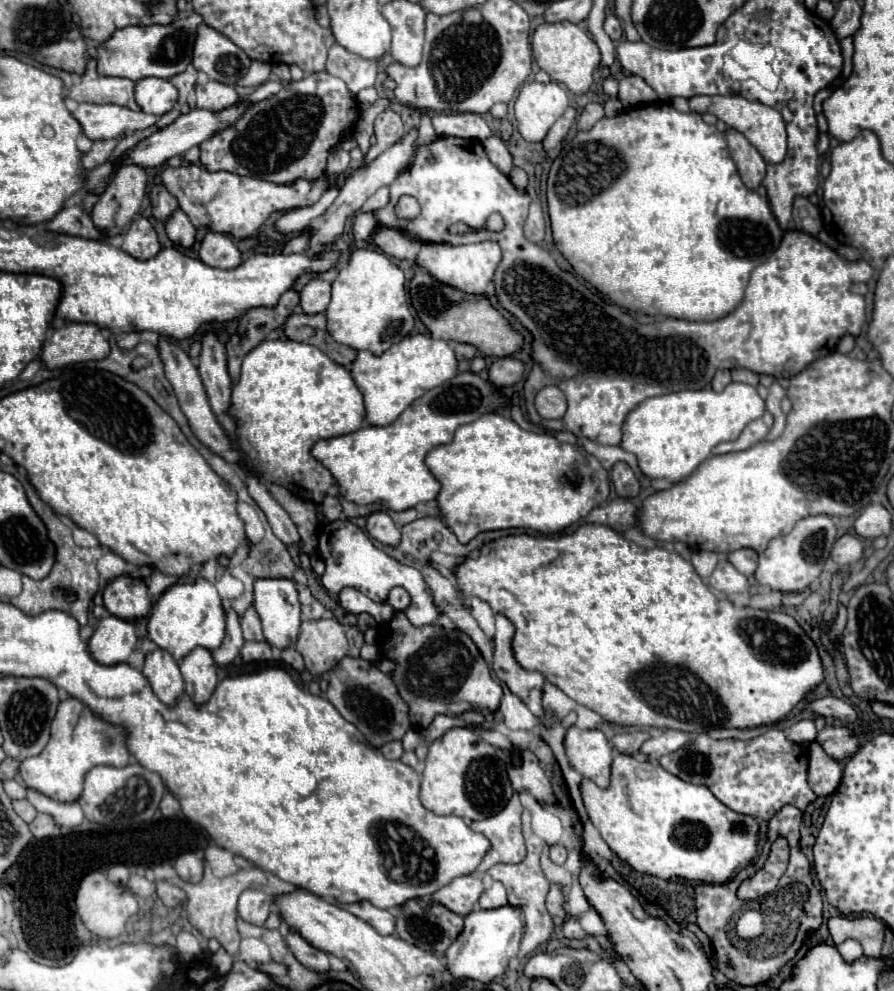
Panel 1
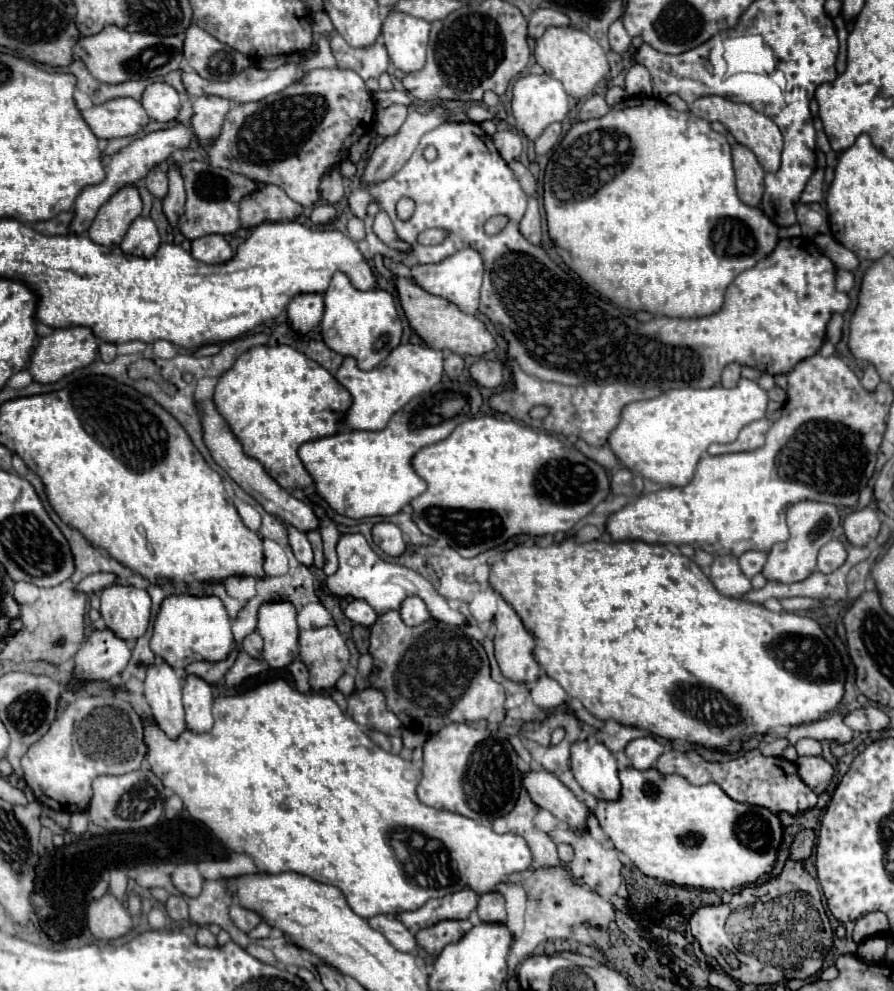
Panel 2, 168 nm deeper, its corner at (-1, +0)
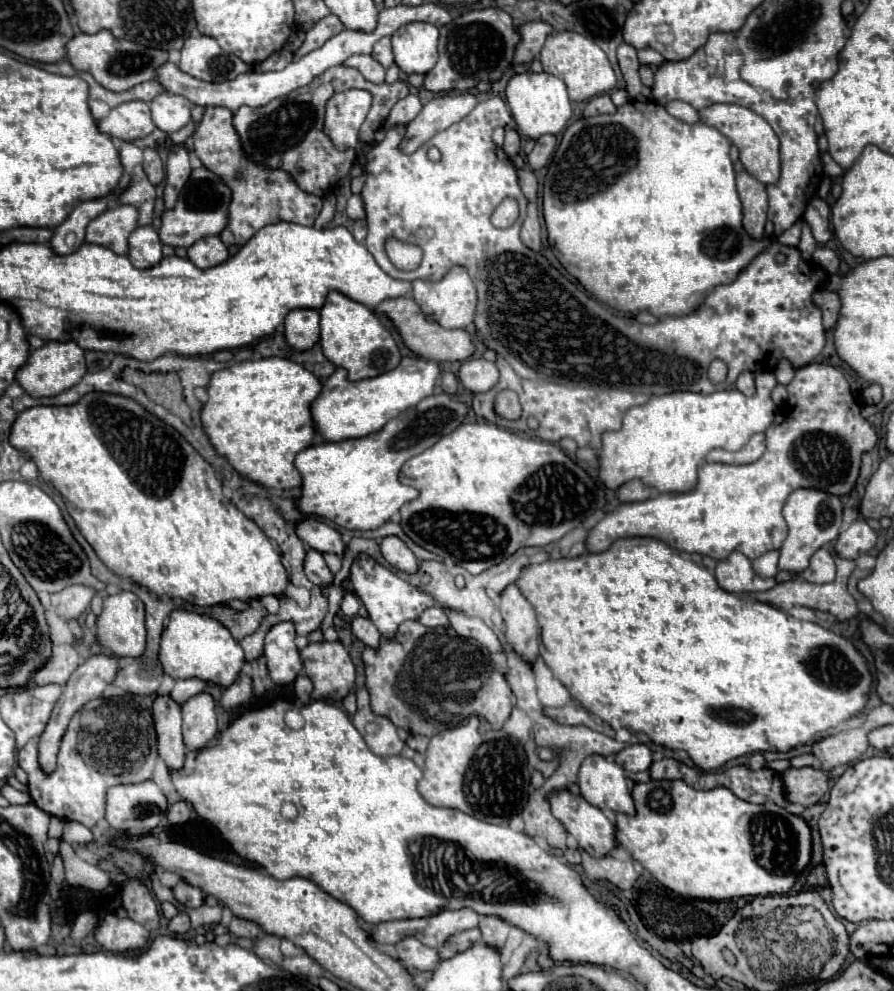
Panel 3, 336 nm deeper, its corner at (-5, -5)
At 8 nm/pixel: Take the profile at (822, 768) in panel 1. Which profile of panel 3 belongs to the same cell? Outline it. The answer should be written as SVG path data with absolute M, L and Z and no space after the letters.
M792 767L784 775L786 799L804 807L816 805L828 793L828 777L822 769L814 767Z

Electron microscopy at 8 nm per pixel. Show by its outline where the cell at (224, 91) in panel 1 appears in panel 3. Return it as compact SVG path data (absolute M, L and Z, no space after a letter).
M206 107L204 109L204 117L194 131L194 151L202 159L204 167L220 175L222 181L232 189L230 223L220 233L220 239L228 247L244 245L246 241L250 241L250 237L254 237L254 233L258 233L258 229L278 223L278 221L314 225L322 209L322 199L298 189L298 185L286 171L280 171L280 169L270 171L262 165L248 163L242 153L238 133L232 125L230 109L226 107Z

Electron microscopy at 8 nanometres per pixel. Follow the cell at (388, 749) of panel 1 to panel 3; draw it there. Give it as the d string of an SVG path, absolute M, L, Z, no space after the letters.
M366 687L356 689L358 695L358 711L352 715L352 725L362 733L362 737L368 741L366 745L376 755L398 755L404 747L404 741L398 737L396 727L380 715L374 715L368 703L368 691Z

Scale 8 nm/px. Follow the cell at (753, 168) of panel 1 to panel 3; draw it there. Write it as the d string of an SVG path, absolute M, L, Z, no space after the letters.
M748 171L736 173L738 195L744 207L744 229L754 237L762 239L764 225L766 225L766 211L768 211L768 197L766 187L752 177Z

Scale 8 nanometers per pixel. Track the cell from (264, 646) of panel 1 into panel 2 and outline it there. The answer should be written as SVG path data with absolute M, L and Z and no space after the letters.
M240 650L236 656L236 662L230 666L230 670L224 676L224 684L226 684L226 688L232 688L232 686L244 682L246 678L260 674L260 670L262 670L262 660L250 658L244 650Z

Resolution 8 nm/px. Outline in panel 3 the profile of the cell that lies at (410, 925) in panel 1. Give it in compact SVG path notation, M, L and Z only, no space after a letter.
M468 929L468 931L456 933L456 935L452 935L452 937L442 945L442 949L438 951L438 955L440 955L440 959L450 959L450 957L454 957L456 953L468 949L470 945L474 945L474 943L480 941L480 939L482 939L480 929Z

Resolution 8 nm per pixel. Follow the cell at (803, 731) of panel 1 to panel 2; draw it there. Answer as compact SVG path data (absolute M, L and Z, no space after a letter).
M780 738L780 740L772 742L772 744L760 744L760 752L762 752L764 756L780 756L786 746L788 746L788 740Z

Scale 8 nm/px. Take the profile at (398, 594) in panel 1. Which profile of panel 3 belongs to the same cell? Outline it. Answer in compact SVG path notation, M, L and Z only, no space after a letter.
M432 607L432 609L424 609L422 615L418 617L418 623L426 625L426 627L438 627L438 625L446 625L446 615L440 607Z

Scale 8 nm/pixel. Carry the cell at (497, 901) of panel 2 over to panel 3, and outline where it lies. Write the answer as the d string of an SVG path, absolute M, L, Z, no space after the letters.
M480 917L480 931L482 931L482 941L486 945L492 945L492 947L504 947L506 943L506 937L508 937L508 931L510 931L510 923L502 921L500 917Z

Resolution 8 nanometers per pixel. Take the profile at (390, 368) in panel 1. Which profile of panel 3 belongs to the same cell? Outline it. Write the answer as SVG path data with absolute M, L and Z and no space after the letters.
M404 357L400 365L378 377L348 381L346 369L336 369L324 385L318 399L312 403L312 419L324 441L342 441L376 433L386 421L398 417L402 411L414 407L424 397L432 395L440 365L422 357Z

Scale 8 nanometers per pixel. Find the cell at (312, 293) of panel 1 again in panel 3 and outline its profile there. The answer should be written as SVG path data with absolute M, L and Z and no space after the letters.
M294 309L286 315L284 327L286 341L294 349L310 349L320 337L320 313L316 309Z

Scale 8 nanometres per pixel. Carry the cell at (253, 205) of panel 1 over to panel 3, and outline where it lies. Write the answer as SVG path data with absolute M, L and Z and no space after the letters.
M200 167L194 169L186 187L180 193L180 199L174 209L162 213L162 227L160 227L160 239L172 247L190 247L202 237L208 235L220 235L222 229L228 225L228 207L232 201L230 187L210 169Z

